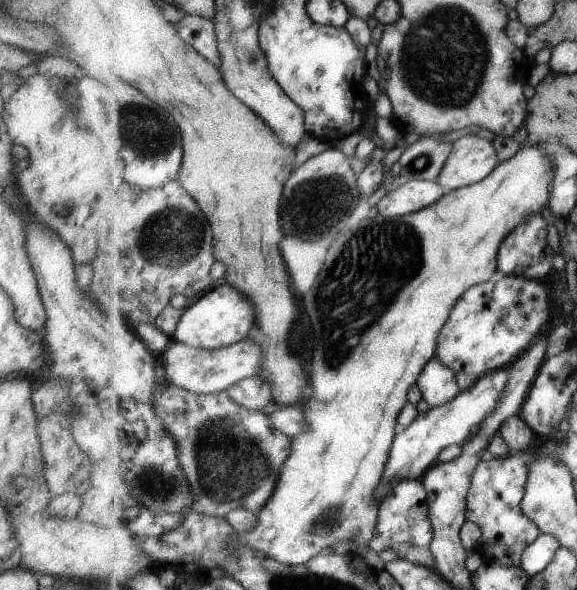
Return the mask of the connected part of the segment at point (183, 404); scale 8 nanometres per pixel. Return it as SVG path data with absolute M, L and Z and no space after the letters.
M167 378L166 381L168 384L158 382L155 387L155 409L167 431L173 435L173 439L177 439L179 463L183 465L185 475L196 490L191 510L225 518L237 507L259 513L277 490L283 463L293 452L292 438L275 429L269 415L235 403L227 390L217 394L197 395L171 385Z

